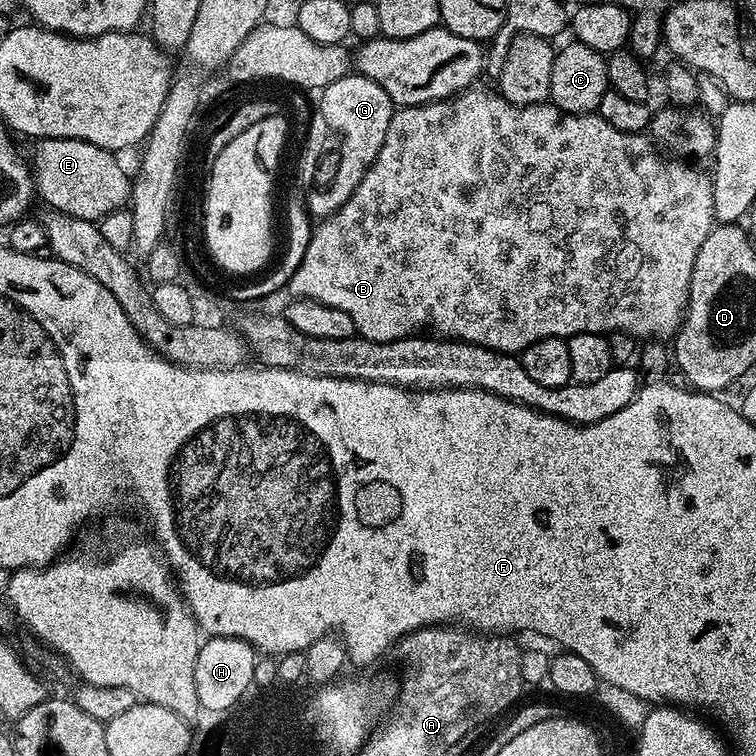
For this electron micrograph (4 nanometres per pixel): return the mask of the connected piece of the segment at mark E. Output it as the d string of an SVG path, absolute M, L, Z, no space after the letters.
M45 140L35 141L36 149L32 152L30 167L35 191L49 205L49 209L64 212L74 218L99 222L111 212L119 212L130 200L130 176L124 173L124 168L119 164L117 153L107 152L102 146L94 146L90 142L81 140Z

